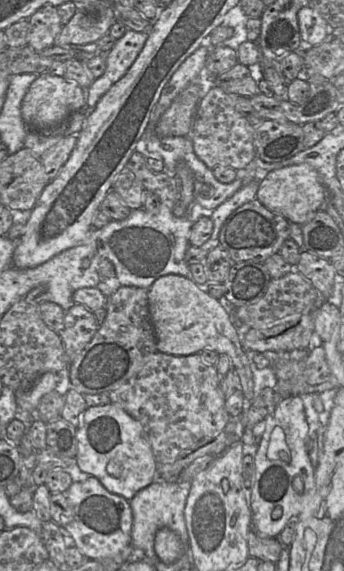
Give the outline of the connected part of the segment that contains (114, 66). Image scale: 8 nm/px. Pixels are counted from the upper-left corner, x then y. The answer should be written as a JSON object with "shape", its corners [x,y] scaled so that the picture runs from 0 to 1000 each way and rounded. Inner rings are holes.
{"shape":[[[369,51],[305,95],[308,119],[302,128],[276,137],[256,154],[241,154],[250,158],[250,196],[267,193],[294,168],[363,131],[410,91],[427,63],[427,56]]]}

